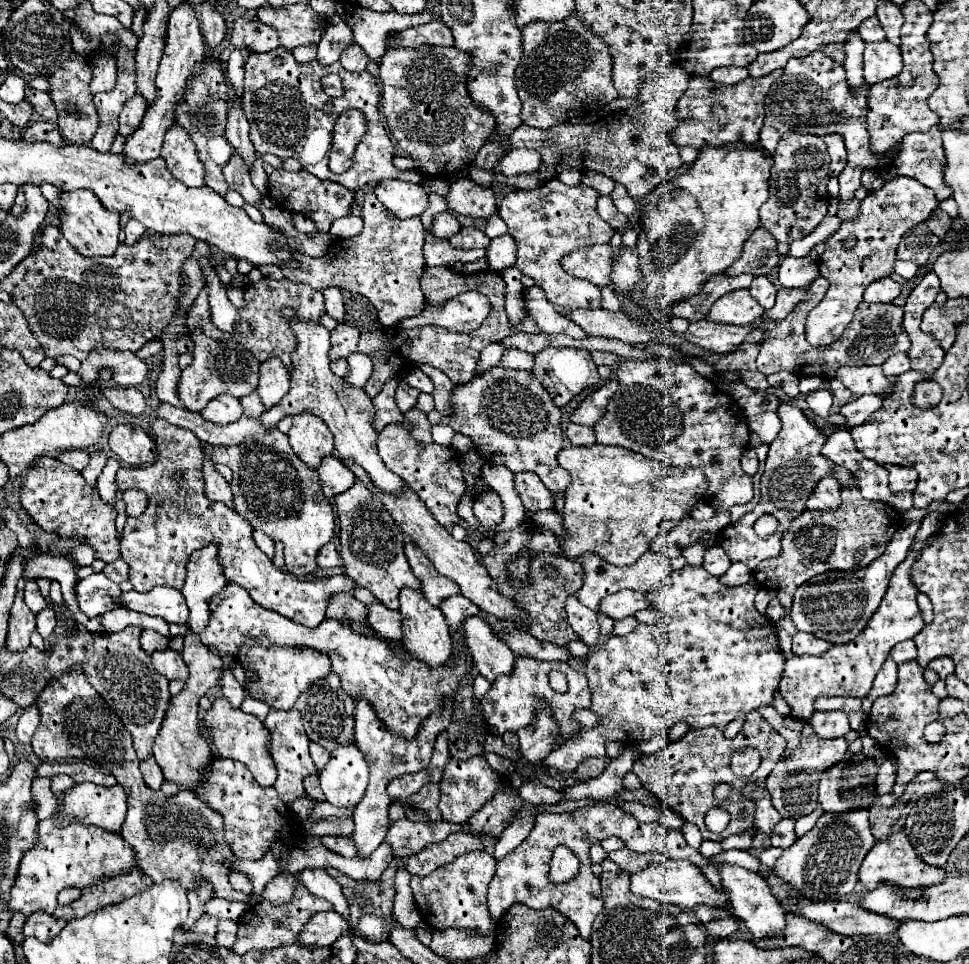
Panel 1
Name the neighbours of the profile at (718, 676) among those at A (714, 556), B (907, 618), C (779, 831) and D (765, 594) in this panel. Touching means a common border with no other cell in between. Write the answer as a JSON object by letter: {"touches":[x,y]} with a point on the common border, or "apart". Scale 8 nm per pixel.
{"A":{"touches":[707,571]},"B":{"touches":[781,676]},"C":"apart","D":{"touches":[754,603]}}

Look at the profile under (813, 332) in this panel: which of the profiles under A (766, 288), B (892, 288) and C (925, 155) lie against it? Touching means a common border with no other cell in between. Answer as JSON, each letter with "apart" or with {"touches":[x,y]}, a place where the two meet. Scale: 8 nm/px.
{"A":"apart","B":{"touches":[872,283]},"C":{"touches":[922,184]}}

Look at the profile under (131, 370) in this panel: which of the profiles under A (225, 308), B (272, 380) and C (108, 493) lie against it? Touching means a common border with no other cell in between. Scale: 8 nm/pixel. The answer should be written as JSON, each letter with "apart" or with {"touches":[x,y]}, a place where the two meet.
{"A":"apart","B":"apart","C":"apart"}

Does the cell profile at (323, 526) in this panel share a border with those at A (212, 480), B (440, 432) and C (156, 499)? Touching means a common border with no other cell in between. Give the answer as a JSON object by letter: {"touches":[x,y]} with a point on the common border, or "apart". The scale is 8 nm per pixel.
{"A":{"touches":[231,493]},"B":"apart","C":{"touches":[243,517]}}

